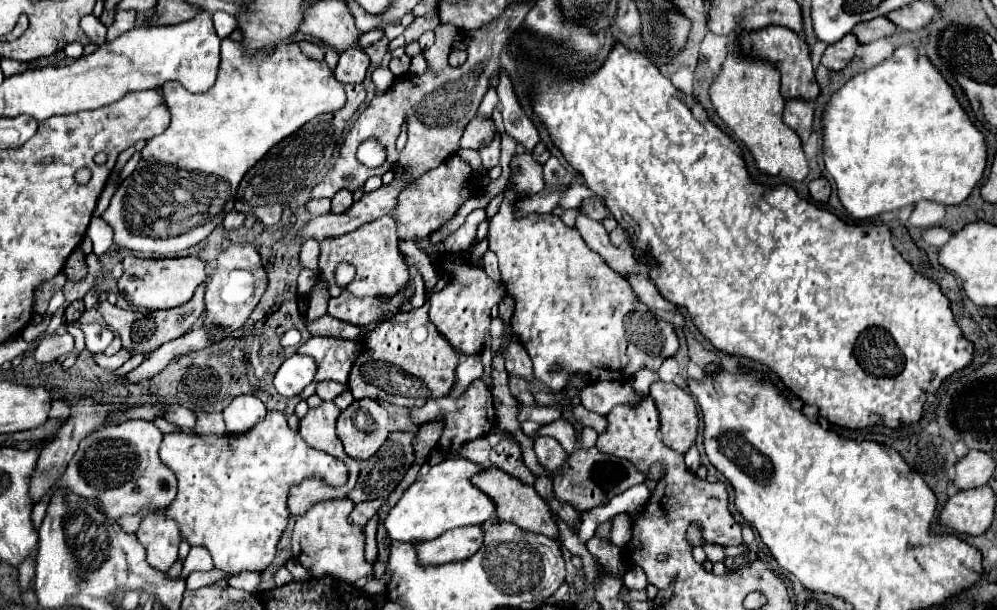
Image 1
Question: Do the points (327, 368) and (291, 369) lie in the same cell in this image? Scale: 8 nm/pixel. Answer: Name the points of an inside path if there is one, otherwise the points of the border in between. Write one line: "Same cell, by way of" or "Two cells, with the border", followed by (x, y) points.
Two cells, with the border (297, 351), (300, 354), (311, 356), (317, 364), (314, 381), (308, 384), (306, 389), (300, 392), (300, 395)

